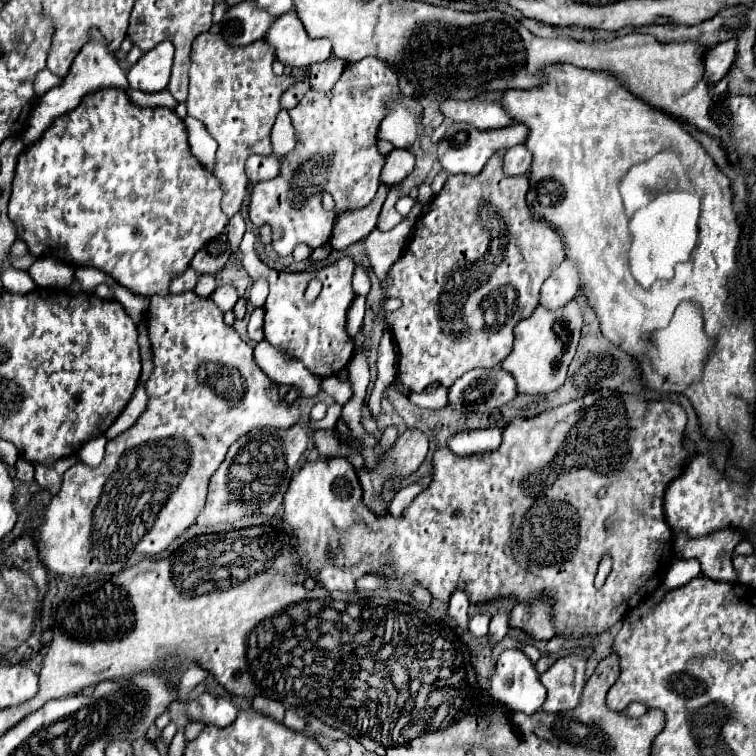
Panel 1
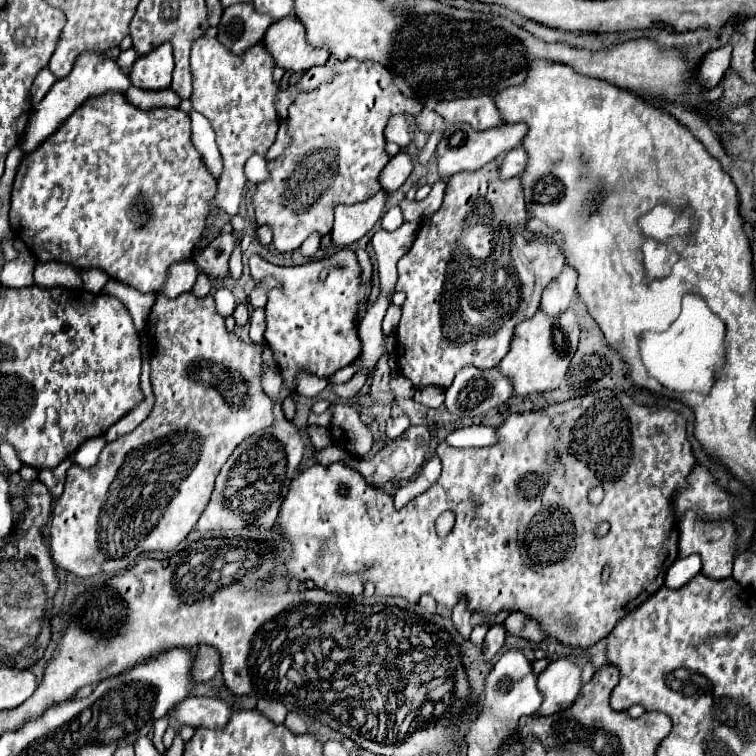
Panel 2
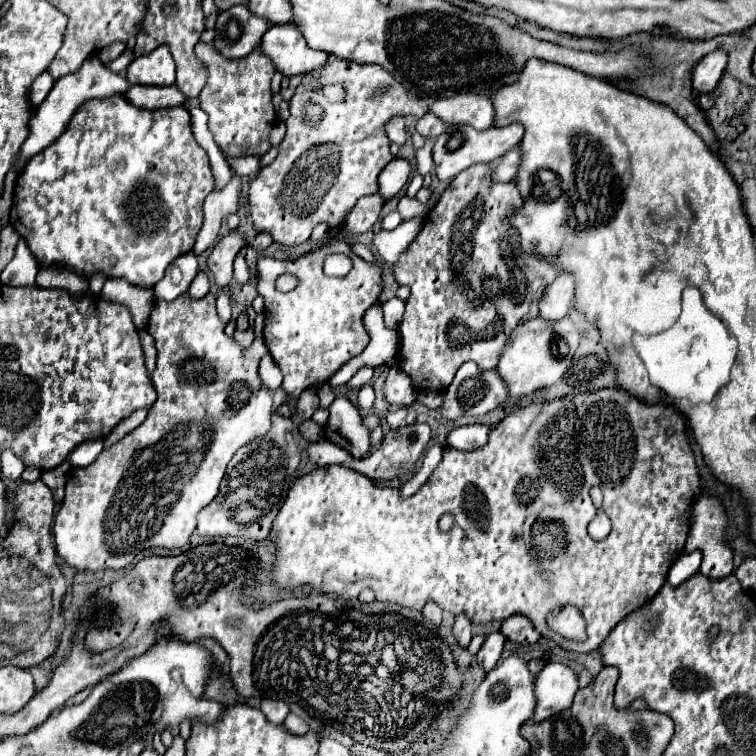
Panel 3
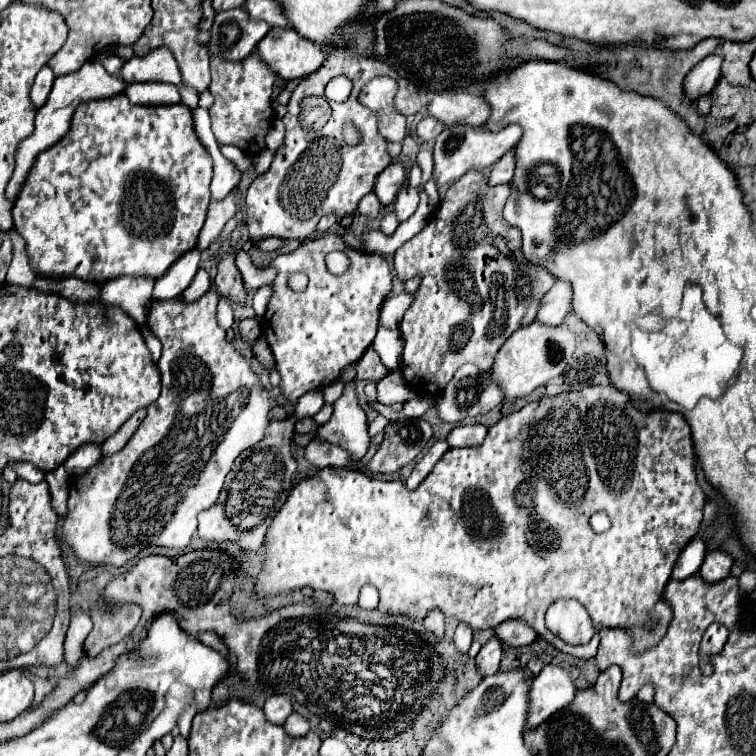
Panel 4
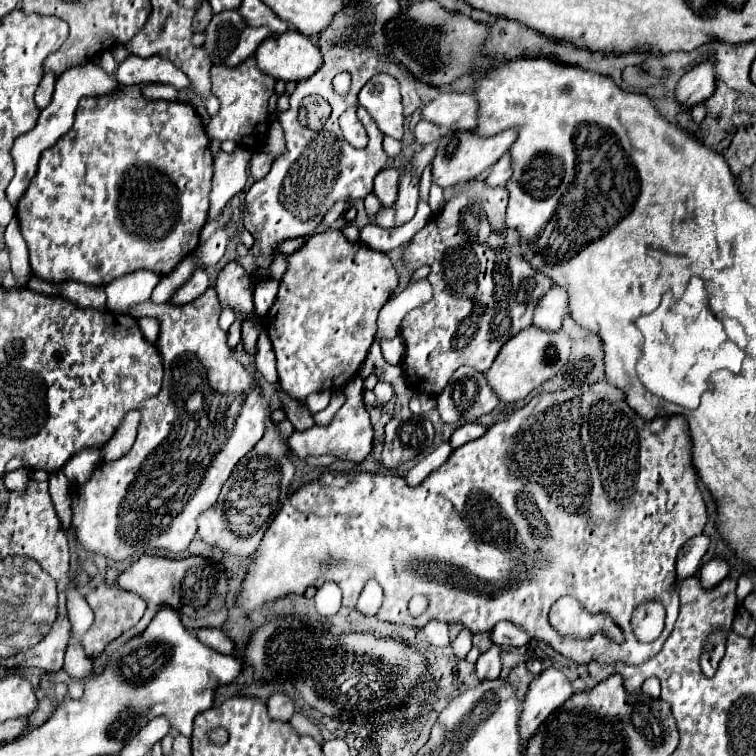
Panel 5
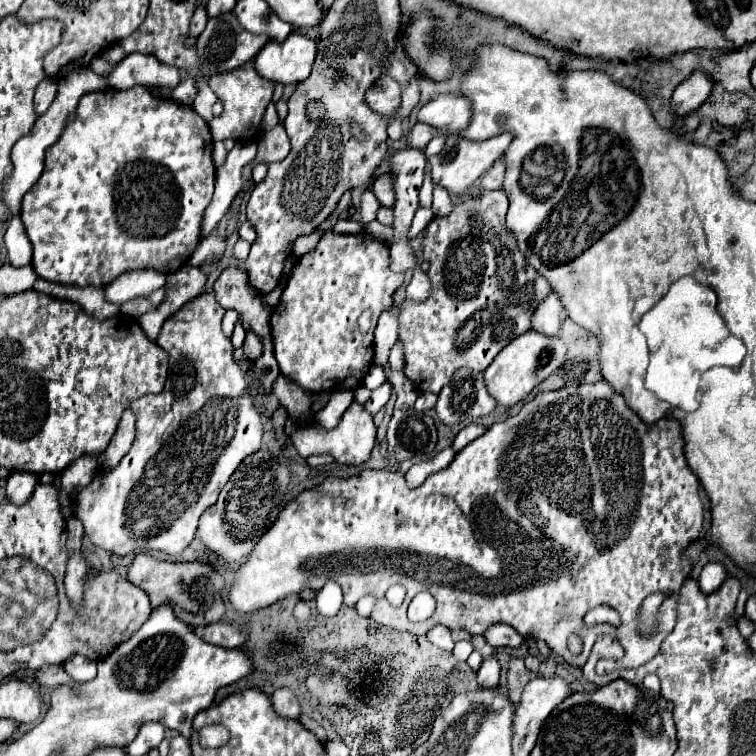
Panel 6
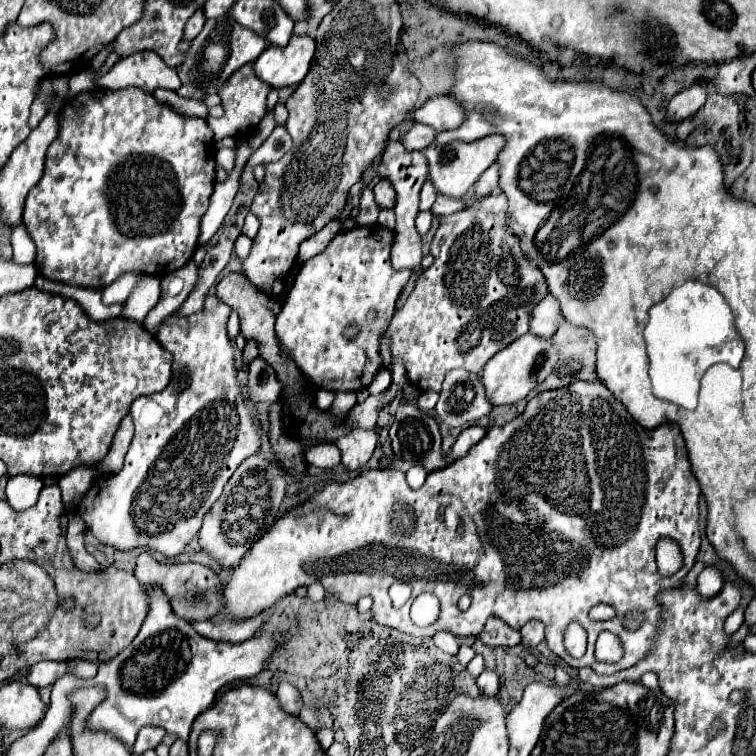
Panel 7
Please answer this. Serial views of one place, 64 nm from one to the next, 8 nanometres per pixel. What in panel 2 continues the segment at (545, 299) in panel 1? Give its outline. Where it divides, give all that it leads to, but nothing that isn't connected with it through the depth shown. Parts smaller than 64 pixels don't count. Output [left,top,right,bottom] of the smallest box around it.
[540,266,578,316]

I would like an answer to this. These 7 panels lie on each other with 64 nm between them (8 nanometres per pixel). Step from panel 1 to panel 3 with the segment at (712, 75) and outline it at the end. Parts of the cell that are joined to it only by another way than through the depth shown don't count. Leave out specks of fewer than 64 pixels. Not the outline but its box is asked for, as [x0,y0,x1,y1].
[692,48,728,94]

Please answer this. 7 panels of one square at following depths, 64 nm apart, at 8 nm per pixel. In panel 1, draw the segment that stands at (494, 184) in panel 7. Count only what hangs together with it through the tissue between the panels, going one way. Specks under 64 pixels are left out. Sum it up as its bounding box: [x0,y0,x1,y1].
[504,144,532,176]

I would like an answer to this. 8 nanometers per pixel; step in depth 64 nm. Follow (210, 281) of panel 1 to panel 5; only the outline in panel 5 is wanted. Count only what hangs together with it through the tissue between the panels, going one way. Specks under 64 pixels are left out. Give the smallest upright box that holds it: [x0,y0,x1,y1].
[172,268,210,304]

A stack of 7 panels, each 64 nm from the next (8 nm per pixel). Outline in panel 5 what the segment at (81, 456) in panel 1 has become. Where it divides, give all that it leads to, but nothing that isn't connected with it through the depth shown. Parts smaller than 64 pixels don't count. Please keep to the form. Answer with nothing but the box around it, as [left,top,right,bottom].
[62,448,100,484]

